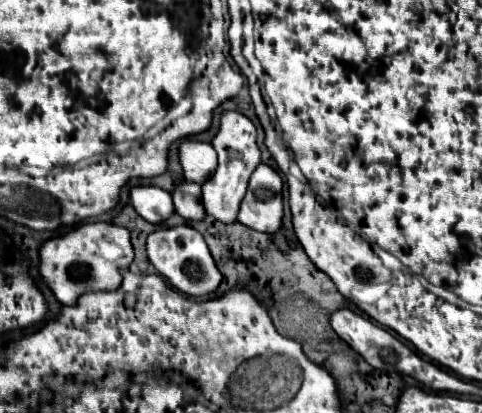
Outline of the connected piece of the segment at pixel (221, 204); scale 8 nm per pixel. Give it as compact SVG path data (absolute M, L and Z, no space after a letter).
M224 112L220 120L220 130L212 140L214 150L218 152L218 168L216 172L202 184L202 204L206 212L218 222L236 222L238 220L238 206L242 204L242 196L246 194L246 186L250 174L262 162L262 152L256 142L256 126L240 112Z

